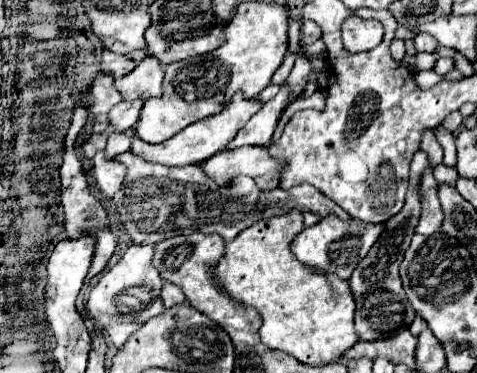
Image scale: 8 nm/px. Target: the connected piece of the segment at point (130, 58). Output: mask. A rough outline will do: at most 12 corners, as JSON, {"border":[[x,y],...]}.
{"border":[[103,50],[101,72],[115,78],[129,74],[147,50],[115,54]]}

